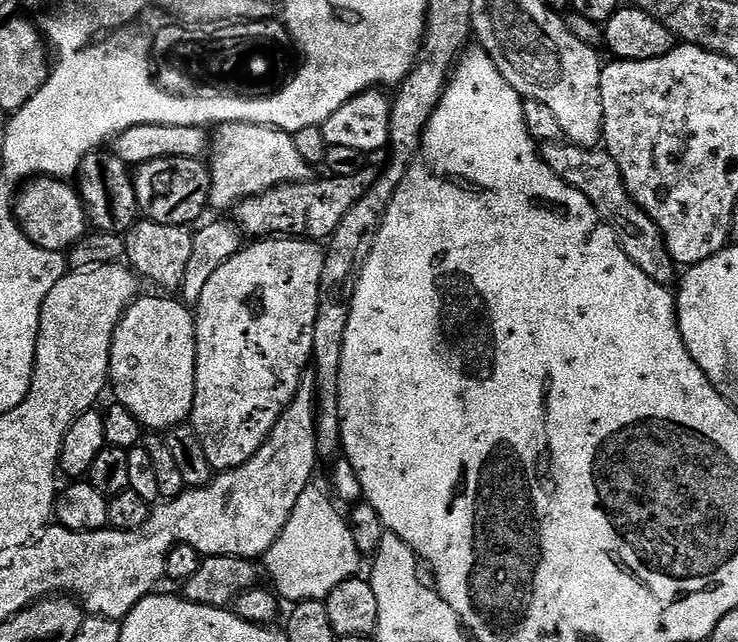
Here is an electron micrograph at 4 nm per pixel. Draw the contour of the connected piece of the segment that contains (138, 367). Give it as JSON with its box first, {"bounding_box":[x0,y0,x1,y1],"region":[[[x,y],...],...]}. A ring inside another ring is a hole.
{"bounding_box":[110,295,196,430],"region":[[[141,295],[124,311],[116,327],[110,350],[111,391],[116,391],[115,403],[126,406],[134,418],[148,430],[179,428],[192,415],[196,389],[196,317],[193,309],[179,299],[167,300],[167,295]]]}

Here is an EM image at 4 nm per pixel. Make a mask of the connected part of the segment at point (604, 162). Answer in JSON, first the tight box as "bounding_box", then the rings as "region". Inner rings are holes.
{"bounding_box":[542,142,678,286],"region":[[[571,142],[543,145],[542,155],[550,170],[554,170],[554,174],[558,174],[570,186],[586,194],[586,198],[590,198],[596,213],[611,224],[622,250],[626,250],[630,262],[634,262],[634,266],[638,266],[642,274],[665,286],[671,285],[672,279],[677,279],[678,264],[668,252],[664,235],[660,233],[656,223],[632,200],[622,178],[622,170],[618,170],[618,162],[614,162],[612,155],[599,147],[579,148]]]}

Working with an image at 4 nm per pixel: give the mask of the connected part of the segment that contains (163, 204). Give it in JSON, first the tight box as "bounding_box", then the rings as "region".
{"bounding_box":[132,158,212,226],"region":[[[154,158],[154,162],[146,162],[135,169],[132,181],[138,206],[145,220],[162,222],[170,226],[192,226],[201,219],[199,216],[203,212],[209,211],[212,174],[209,165],[203,159]]]}

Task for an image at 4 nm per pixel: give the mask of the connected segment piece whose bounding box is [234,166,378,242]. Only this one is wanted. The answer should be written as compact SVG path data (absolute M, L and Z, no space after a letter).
M365 166L352 176L332 176L328 180L317 179L306 184L283 184L271 188L261 196L251 196L236 205L235 227L245 237L252 236L248 238L292 237L313 242L327 241L334 234L338 222L342 222L354 204L374 186L377 175L377 169Z

